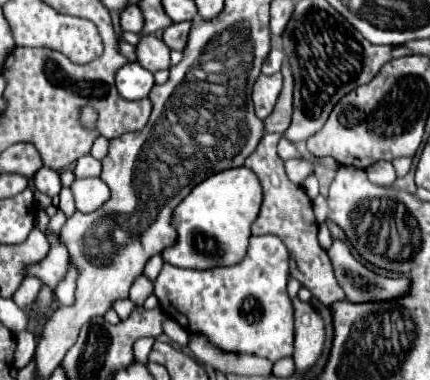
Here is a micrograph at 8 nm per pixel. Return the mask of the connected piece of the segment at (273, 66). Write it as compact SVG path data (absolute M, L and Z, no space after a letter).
M271 48L267 60L263 62L263 74L275 74L281 70L283 64L283 50L281 48Z

